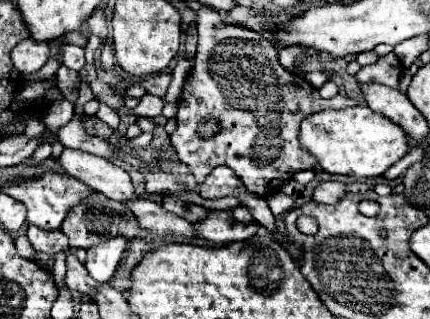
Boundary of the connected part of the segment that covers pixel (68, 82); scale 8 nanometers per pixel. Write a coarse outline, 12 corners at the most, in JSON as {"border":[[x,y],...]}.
{"border":[[60,64],[56,78],[64,98],[76,106],[80,76]]}

